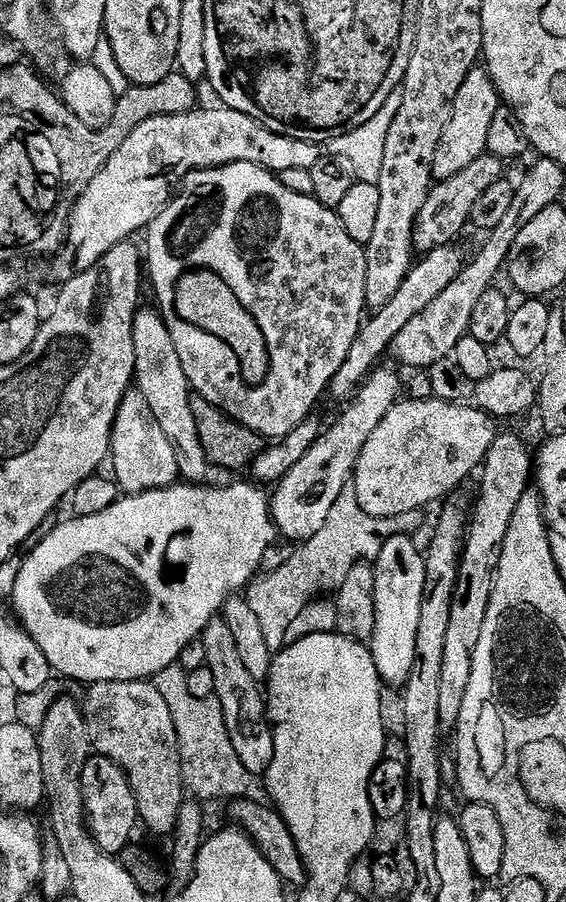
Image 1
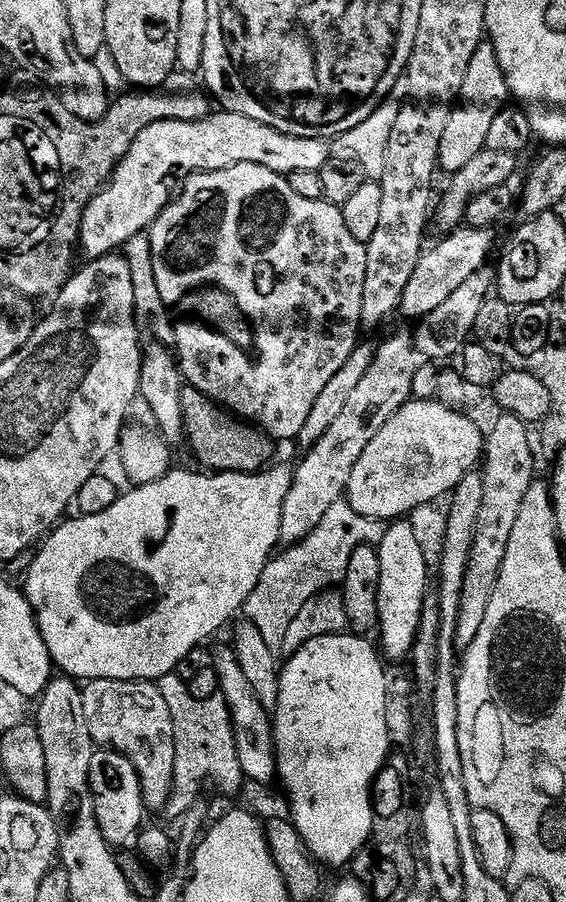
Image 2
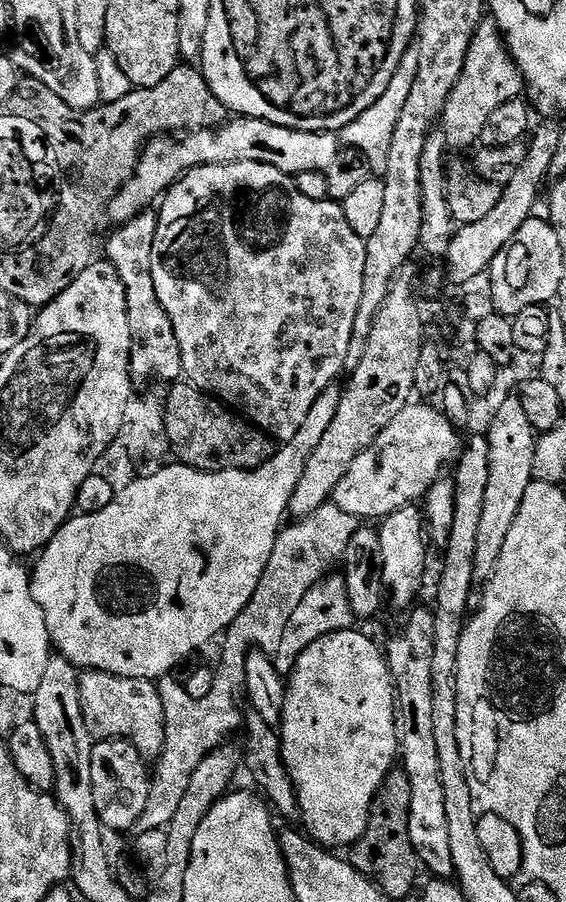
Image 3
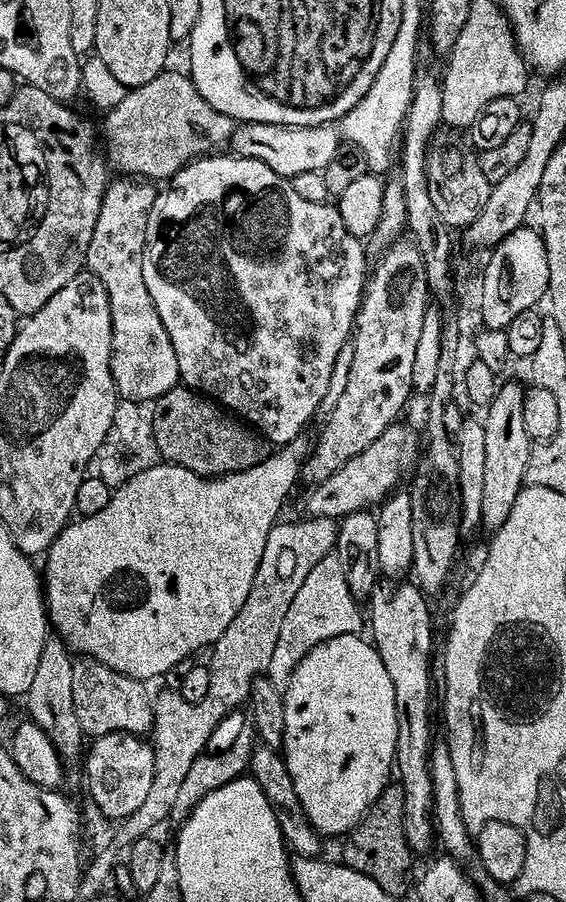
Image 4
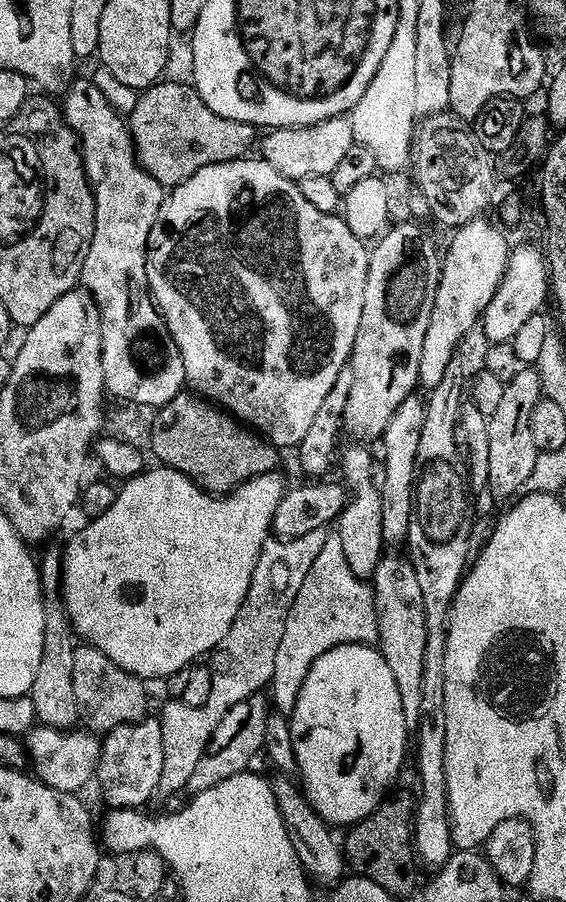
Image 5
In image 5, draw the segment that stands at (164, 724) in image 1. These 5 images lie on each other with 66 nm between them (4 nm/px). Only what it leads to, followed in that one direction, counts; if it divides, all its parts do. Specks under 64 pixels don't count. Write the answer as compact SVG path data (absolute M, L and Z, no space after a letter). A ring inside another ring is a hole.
M84 642L74 654L74 694L78 694L78 706L83 723L93 733L107 734L124 724L139 724L149 715L148 692L145 681L132 676L126 670L114 666L110 658L94 645Z

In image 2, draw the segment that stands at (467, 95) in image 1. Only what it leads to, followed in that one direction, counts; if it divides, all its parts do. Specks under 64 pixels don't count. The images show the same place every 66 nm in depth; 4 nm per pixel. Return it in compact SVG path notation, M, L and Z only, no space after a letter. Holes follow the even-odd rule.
M485 42L474 50L474 58L470 58L470 67L466 69L466 82L462 82L460 99L450 114L450 122L446 122L446 130L442 133L440 143L439 167L451 174L467 166L482 149L488 146L490 126L494 118L509 103L508 83L502 74L502 66L498 66L498 56L491 42Z

